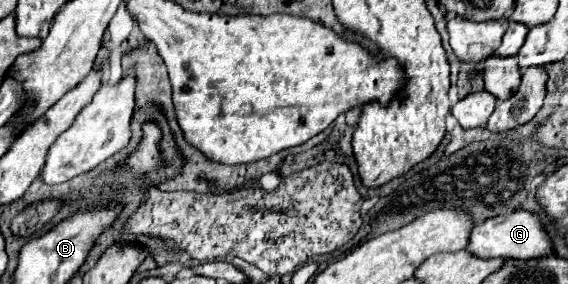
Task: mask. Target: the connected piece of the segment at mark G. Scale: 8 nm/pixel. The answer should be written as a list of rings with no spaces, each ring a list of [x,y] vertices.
[[[516,209],[512,213],[498,215],[498,217],[486,219],[484,223],[474,225],[466,249],[470,253],[474,253],[474,257],[484,257],[484,259],[492,259],[492,257],[530,259],[530,257],[542,257],[542,255],[552,253],[550,239],[546,235],[546,231],[542,229],[538,217],[530,211],[524,211],[524,209]]]

